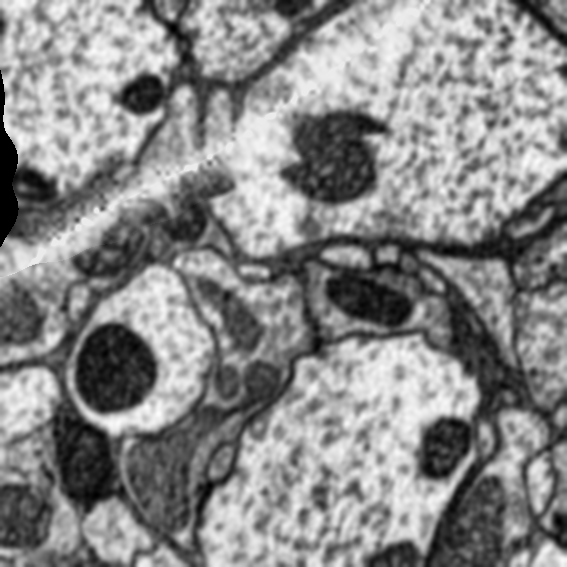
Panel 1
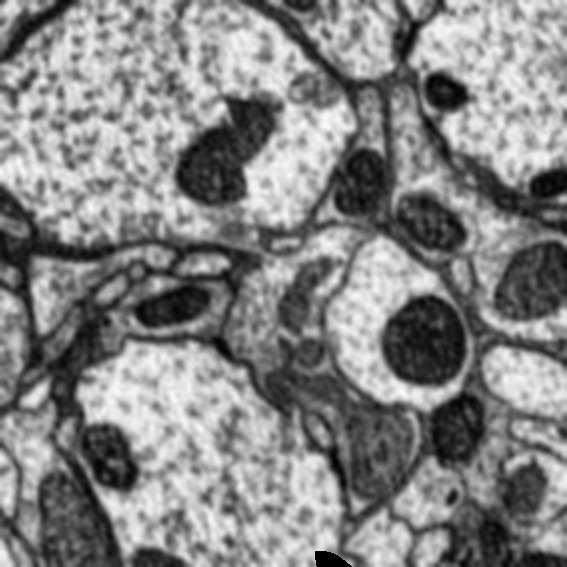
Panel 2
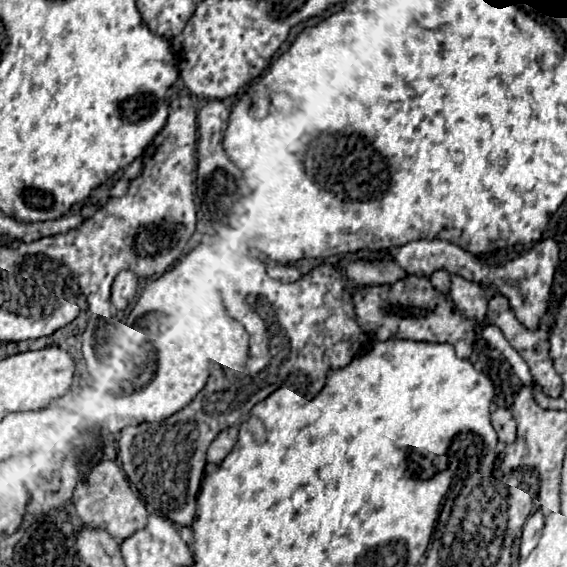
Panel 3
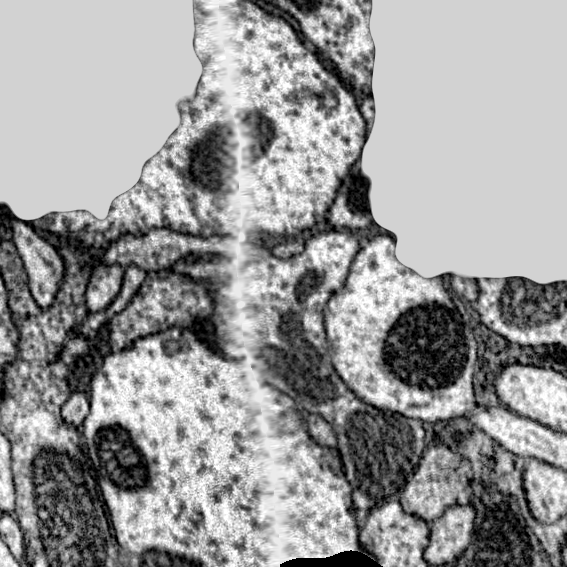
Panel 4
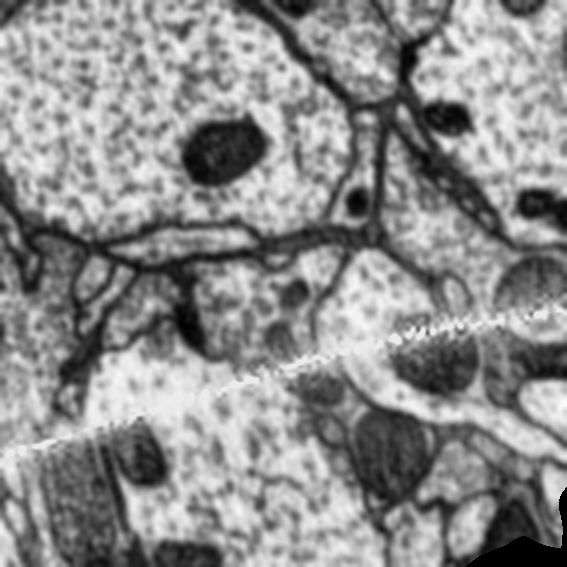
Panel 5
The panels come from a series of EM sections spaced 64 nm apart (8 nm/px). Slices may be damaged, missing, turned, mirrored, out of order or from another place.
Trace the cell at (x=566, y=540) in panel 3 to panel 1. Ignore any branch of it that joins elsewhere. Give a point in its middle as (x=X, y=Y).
(x=554, y=565)

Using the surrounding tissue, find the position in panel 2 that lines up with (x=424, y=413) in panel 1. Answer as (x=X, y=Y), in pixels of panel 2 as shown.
(x=122, y=417)

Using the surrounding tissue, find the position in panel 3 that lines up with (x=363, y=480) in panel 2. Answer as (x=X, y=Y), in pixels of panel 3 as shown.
(x=179, y=497)

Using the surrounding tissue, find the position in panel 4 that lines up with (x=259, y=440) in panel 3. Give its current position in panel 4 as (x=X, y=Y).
(x=281, y=431)

